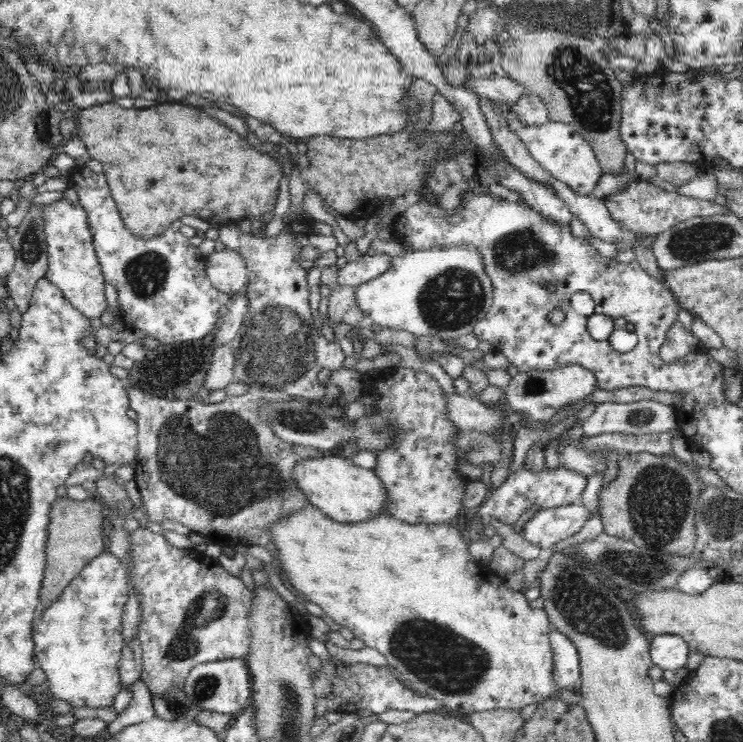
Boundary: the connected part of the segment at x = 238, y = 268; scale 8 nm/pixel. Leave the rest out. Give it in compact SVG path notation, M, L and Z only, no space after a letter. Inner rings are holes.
M223 249L205 258L205 274L212 286L225 295L240 293L248 284L248 267L240 251Z

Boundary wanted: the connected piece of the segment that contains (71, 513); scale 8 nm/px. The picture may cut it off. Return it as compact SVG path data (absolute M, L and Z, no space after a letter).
M96 496L85 500L72 500L67 497L56 497L50 511L48 524L48 542L46 542L46 566L44 580L40 589L39 601L44 609L50 608L62 591L77 574L99 554L104 553L104 515L101 500Z

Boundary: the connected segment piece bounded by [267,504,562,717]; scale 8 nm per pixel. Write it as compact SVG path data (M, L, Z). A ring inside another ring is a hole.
M306 505L303 509L297 510L293 513L288 513L282 515L277 521L274 521L268 528L271 543L276 547L276 554L273 558L276 558L280 561L280 568L284 570L284 574L288 576L288 582L290 582L291 589L299 596L306 598L307 601L310 601L324 610L330 618L333 618L338 624L349 628L355 638L362 639L365 642L366 647L370 647L381 652L388 661L388 666L394 670L395 677L399 678L402 682L409 682L409 684L404 684L408 686L413 691L416 691L419 695L428 695L429 697L439 700L447 710L451 711L452 714L456 713L461 717L467 717L473 712L484 712L487 710L495 710L495 708L523 708L535 702L540 702L540 700L548 700L550 697L556 697L557 694L562 690L559 686L556 686L556 683L553 679L553 650L552 645L549 641L550 634L550 621L547 615L547 612L540 608L531 608L530 602L526 600L520 591L514 591L513 589L506 587L506 578L500 576L497 573L492 574L480 574L480 572L472 572L472 576L468 574L468 562L470 562L471 554L469 553L469 543L467 543L460 532L459 527L452 527L450 523L440 522L440 524L408 524L407 522L402 522L393 516L386 514L378 515L372 518L369 518L365 521L360 522L336 522L330 517L326 516L321 510L318 510L314 505Z

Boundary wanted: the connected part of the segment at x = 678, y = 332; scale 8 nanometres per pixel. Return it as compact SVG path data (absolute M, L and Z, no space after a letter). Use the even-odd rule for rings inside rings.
M677 320L660 348L659 356L665 364L670 365L700 349L702 349L701 341L686 331L680 320Z

